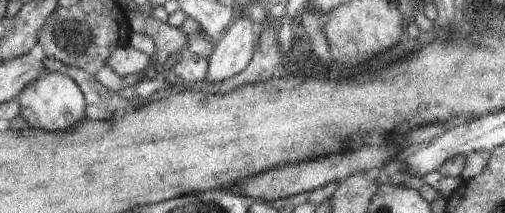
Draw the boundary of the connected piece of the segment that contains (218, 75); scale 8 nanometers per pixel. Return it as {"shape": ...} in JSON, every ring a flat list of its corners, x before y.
{"shape":[[239,16,239,20,219,40,215,40,211,44,213,44,215,50,213,50,211,58,209,58,211,66,209,66,207,80,217,84,217,82,225,82,225,80,237,76,237,74,241,74,251,64,251,58,253,58,255,50,259,50,259,34,255,30,255,24,249,18]]}

